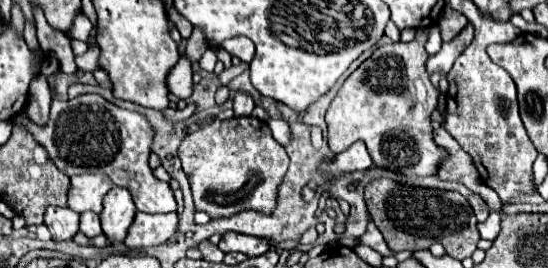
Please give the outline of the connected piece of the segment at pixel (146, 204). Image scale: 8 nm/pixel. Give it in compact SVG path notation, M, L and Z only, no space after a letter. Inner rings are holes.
M79 95L71 101L51 101L51 119L45 127L33 125L29 119L21 119L39 143L47 149L49 157L65 175L81 173L105 173L119 187L127 187L137 211L143 213L171 213L177 209L177 201L169 183L153 177L149 167L149 145L153 139L151 125L135 111L119 109L105 101L101 95Z

